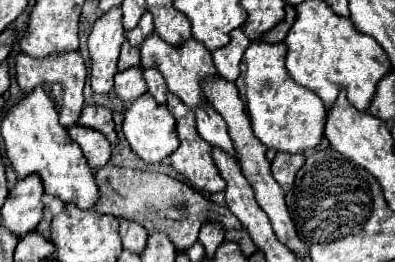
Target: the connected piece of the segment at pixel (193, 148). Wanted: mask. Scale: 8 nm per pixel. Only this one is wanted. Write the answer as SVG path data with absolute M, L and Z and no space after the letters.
M168 92L168 100L166 100L166 106L170 110L170 114L176 118L176 132L178 132L178 140L180 140L180 146L178 150L170 156L170 162L172 162L172 168L176 172L180 172L182 176L186 176L190 180L192 186L200 188L200 190L206 190L206 192L222 192L226 188L226 182L222 180L216 164L212 162L210 158L210 152L212 152L212 146L208 142L204 142L198 132L196 132L196 122L194 122L194 112L192 108L188 108L176 94Z

